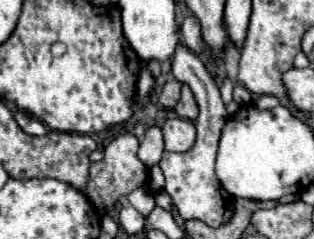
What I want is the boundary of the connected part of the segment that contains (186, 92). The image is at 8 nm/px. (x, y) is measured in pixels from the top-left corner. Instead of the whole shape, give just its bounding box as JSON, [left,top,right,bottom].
[173,85,197,119]

